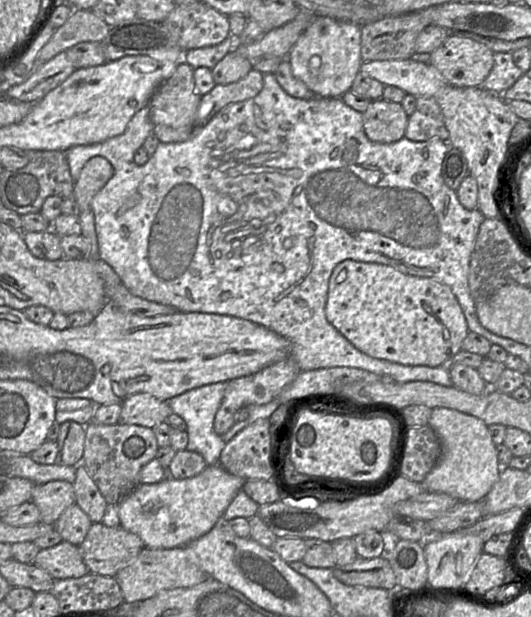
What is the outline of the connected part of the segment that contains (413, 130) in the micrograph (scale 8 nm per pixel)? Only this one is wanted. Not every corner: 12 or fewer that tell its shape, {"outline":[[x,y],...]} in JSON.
{"outline":[[416,97],[404,137],[447,140],[441,109],[432,97]]}

